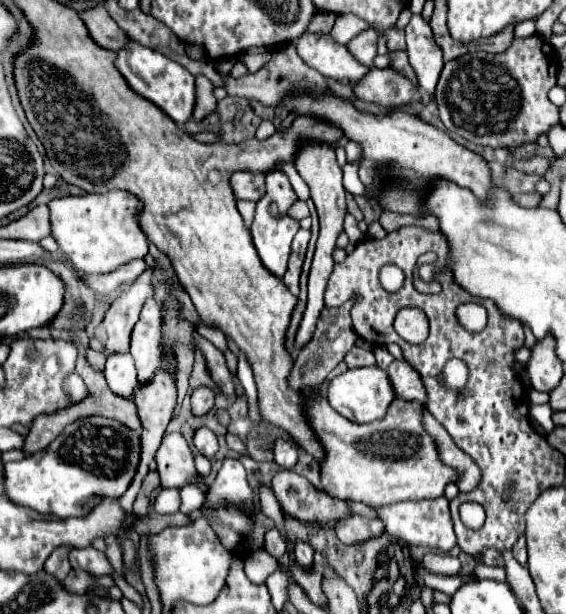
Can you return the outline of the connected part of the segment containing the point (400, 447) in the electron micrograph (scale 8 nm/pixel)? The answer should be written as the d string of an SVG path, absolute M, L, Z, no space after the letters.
M305 387L307 395L307 419L311 419L313 431L319 435L327 455L321 463L321 483L327 493L339 499L353 499L363 501L369 507L383 507L399 501L421 501L421 499L437 499L443 495L449 483L459 481L459 471L447 467L437 453L435 441L423 429L423 405L419 401L403 401L395 399L387 411L387 417L381 421L349 427L349 419L341 417L335 409L329 407L323 387Z

